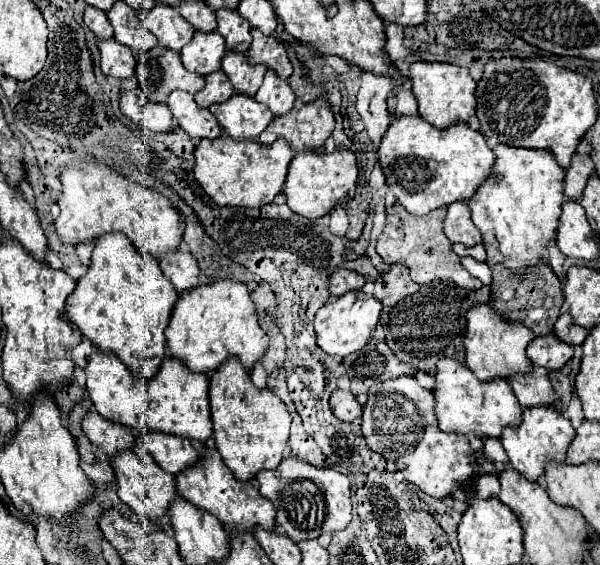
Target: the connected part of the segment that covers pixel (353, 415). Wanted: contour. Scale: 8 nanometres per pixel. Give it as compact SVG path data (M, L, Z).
M334 390L330 396L330 408L332 408L334 416L342 422L352 422L362 416L362 406L350 392Z

